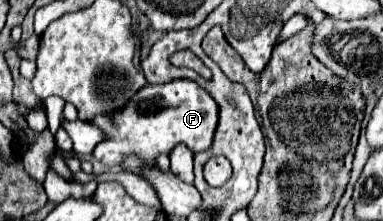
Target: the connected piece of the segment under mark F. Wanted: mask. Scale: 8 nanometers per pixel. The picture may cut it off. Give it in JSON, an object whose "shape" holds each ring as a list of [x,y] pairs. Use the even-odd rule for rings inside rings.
{"shape":[[[174,80],[168,84],[146,84],[124,112],[116,112],[114,118],[100,116],[100,120],[94,120],[92,124],[108,132],[108,140],[94,152],[102,164],[120,166],[126,152],[136,152],[136,156],[156,162],[158,154],[170,154],[170,150],[180,142],[184,142],[192,152],[208,150],[218,124],[218,106],[196,82]]]}

